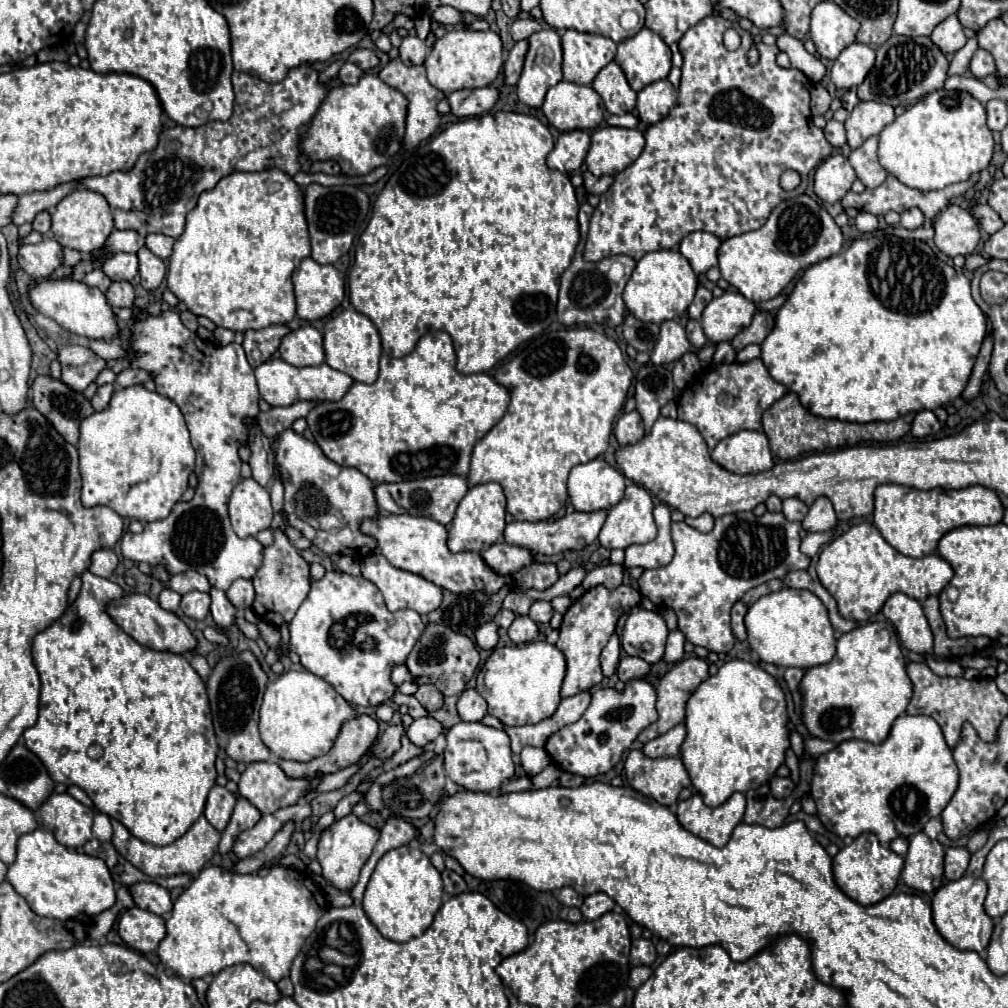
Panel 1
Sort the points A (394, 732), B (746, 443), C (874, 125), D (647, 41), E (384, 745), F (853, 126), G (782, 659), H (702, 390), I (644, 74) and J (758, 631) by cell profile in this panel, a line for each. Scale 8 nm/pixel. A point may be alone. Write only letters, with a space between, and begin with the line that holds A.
A E
B
C F
D I
G J
H

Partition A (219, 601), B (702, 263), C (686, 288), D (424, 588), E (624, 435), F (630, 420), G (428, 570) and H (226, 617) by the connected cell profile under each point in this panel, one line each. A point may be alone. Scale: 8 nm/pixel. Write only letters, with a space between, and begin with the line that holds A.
A H
B
C
D
E F
G

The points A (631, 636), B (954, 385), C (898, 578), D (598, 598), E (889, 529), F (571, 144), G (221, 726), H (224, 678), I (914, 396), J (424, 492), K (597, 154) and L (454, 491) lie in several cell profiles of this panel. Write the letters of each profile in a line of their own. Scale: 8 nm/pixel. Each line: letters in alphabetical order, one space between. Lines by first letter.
A
B I
C
D
E
F
G H
J L
K

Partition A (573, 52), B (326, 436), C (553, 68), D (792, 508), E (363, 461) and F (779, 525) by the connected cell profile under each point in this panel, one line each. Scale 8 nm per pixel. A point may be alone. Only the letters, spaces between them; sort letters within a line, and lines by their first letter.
A
B E
C
D
F

